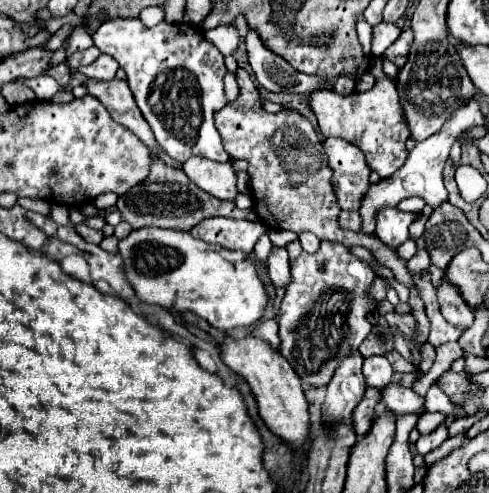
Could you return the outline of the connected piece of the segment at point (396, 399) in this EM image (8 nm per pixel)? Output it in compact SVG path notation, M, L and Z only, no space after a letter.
M388 384L382 390L382 402L386 404L388 410L396 414L424 414L424 396L416 394L412 388L404 388L400 384Z

